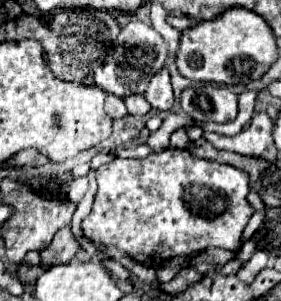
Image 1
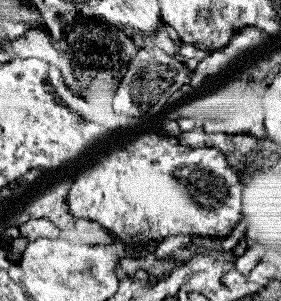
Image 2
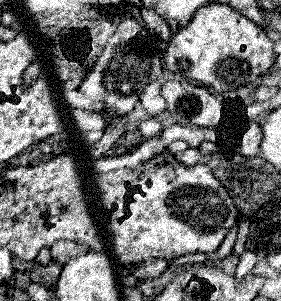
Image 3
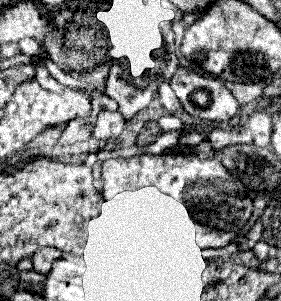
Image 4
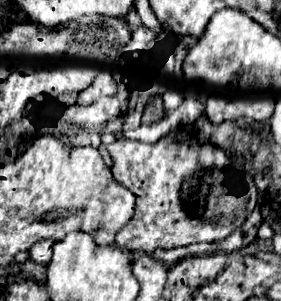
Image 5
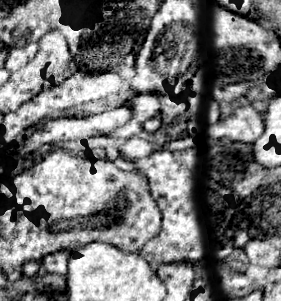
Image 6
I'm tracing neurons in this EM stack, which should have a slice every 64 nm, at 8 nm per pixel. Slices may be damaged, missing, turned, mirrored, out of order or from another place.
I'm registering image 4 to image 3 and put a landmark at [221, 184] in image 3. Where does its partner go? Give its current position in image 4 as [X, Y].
[235, 179]

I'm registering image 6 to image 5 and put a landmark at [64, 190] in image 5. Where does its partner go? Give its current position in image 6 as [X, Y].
[79, 201]

